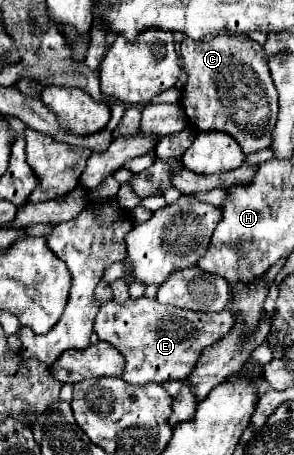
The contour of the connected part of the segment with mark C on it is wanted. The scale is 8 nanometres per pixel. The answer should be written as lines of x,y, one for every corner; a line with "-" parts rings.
218,34
218,36
204,36
202,40
186,38
180,44
180,52
182,52
184,68
188,72
188,84
182,94
182,106
188,116
188,122
196,130
220,130
230,134
240,144
244,154
270,148
272,132
278,118
278,92
272,84
262,46
250,40
248,36

